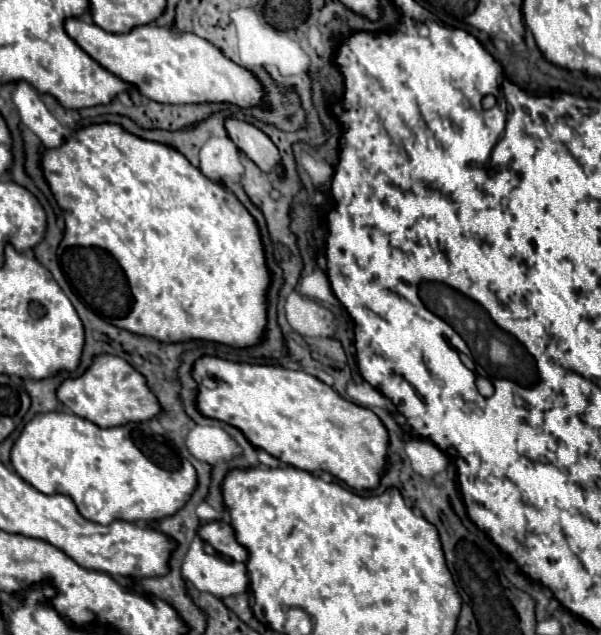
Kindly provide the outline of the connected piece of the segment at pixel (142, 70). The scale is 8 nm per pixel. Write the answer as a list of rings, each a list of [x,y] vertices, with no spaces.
[[[66,18],[68,36],[102,68],[134,86],[142,96],[166,104],[198,102],[234,102],[242,108],[262,102],[264,90],[258,78],[246,68],[234,64],[208,40],[194,34],[160,26],[136,26],[126,34],[106,32],[86,18]]]

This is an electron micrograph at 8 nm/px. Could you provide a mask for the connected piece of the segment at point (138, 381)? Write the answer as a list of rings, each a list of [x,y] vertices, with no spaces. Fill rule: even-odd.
[[[112,354],[94,356],[90,368],[82,376],[66,378],[58,386],[56,396],[60,404],[64,404],[76,416],[82,416],[102,428],[122,426],[128,422],[146,422],[160,412],[160,404],[148,390],[144,376],[136,372],[124,358]]]

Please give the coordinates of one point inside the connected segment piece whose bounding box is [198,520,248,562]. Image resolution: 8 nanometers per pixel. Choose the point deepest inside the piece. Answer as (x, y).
(219, 535)

